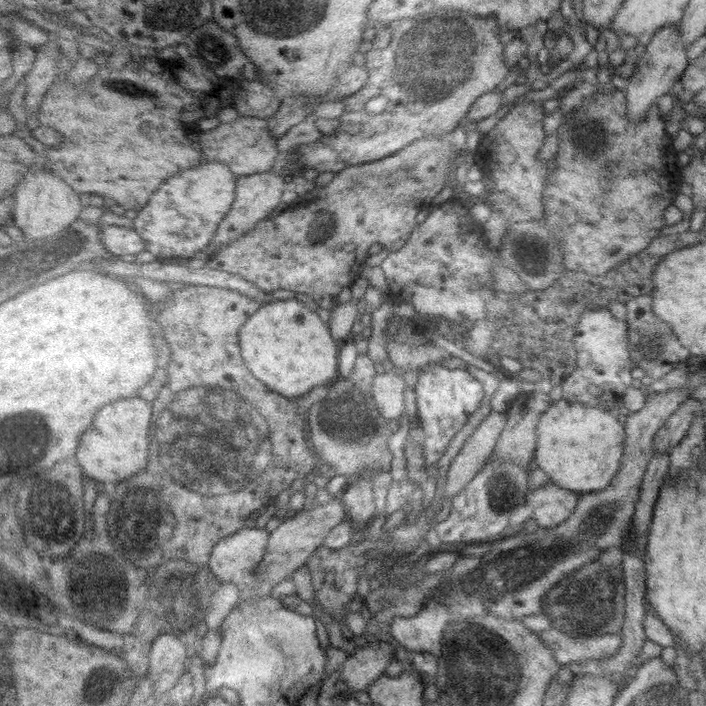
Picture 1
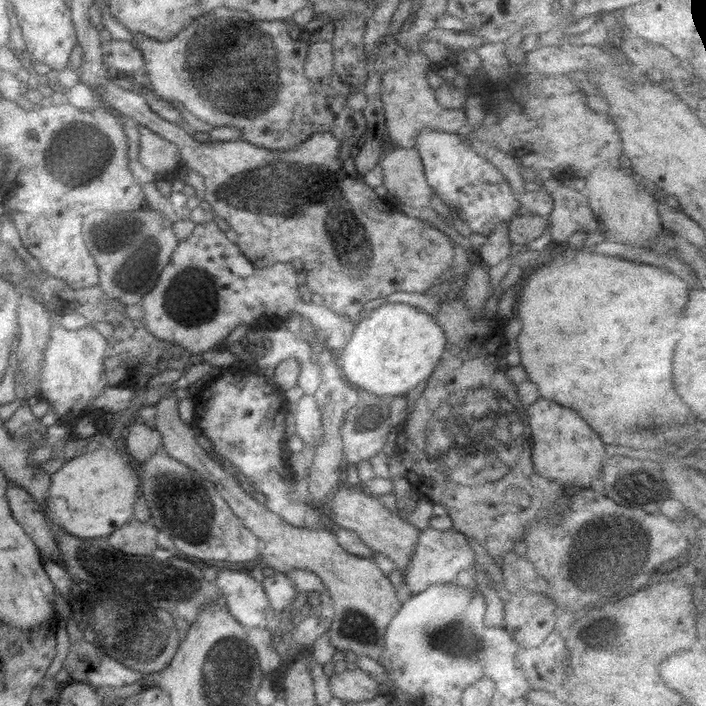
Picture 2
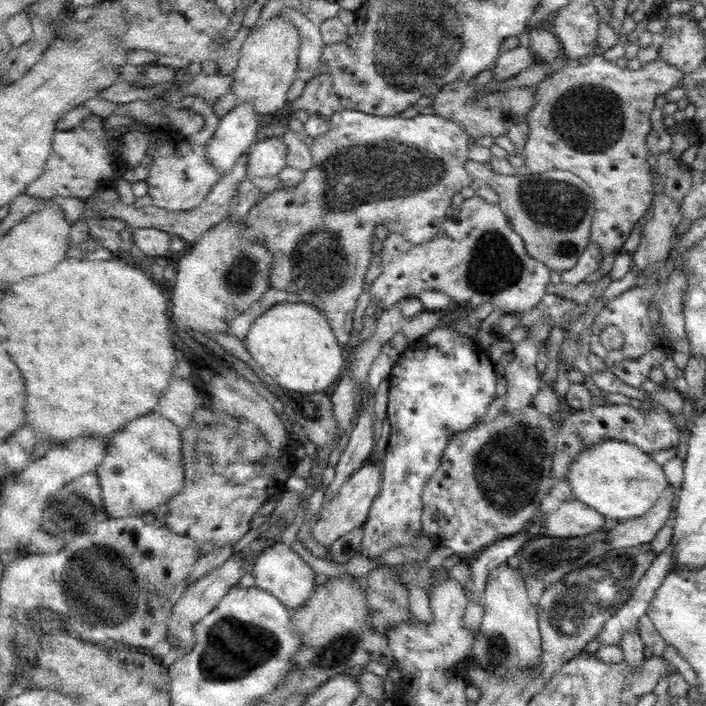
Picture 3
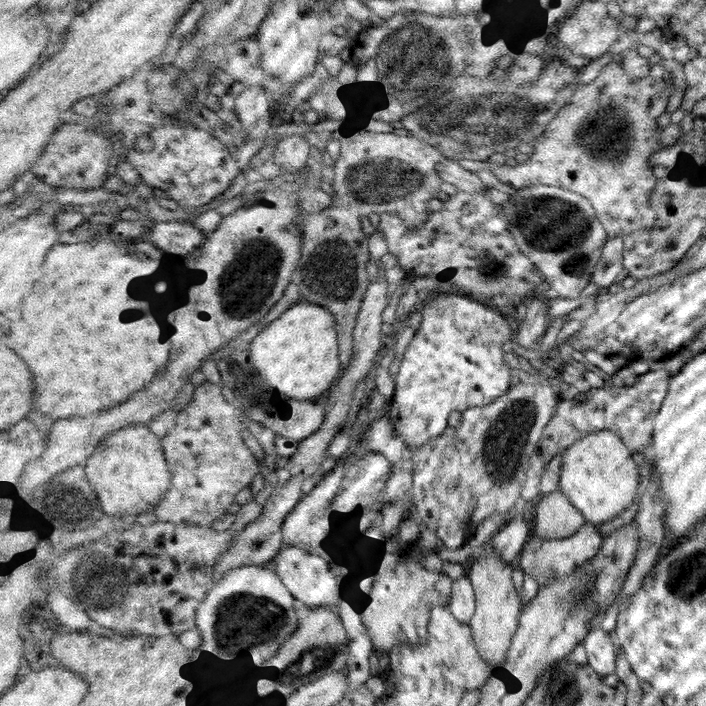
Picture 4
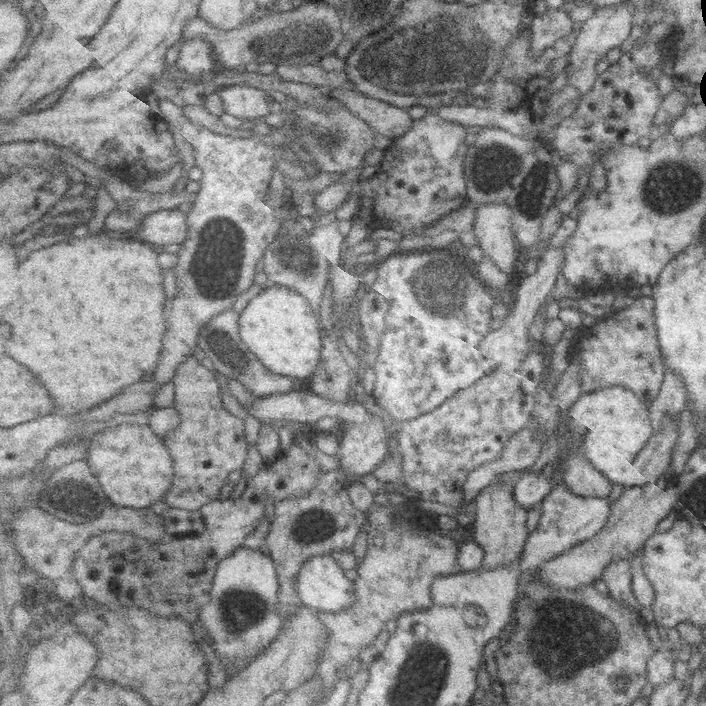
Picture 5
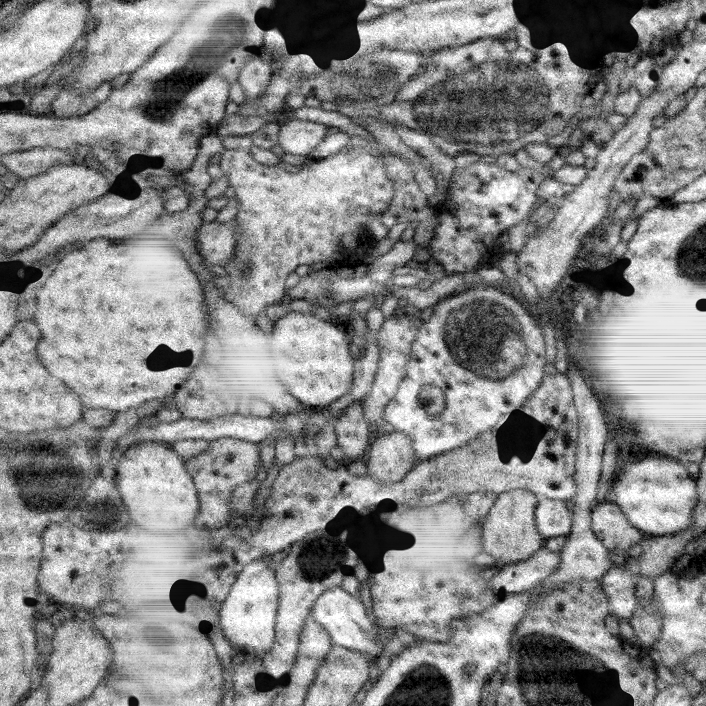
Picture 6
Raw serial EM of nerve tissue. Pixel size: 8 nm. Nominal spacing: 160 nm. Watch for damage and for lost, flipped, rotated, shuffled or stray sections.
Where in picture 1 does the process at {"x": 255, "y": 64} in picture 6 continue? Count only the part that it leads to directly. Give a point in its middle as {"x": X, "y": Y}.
{"x": 183, "y": 221}

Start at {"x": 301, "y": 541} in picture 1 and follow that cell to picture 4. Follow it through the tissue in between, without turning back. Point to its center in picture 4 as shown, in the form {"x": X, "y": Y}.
{"x": 363, "y": 488}

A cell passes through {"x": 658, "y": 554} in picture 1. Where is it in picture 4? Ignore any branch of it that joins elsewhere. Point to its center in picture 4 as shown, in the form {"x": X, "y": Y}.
{"x": 695, "y": 445}

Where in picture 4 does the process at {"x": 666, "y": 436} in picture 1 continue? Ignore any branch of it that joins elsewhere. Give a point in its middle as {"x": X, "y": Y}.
{"x": 545, "y": 562}

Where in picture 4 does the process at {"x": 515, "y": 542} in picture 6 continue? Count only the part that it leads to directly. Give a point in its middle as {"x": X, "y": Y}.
{"x": 498, "y": 609}

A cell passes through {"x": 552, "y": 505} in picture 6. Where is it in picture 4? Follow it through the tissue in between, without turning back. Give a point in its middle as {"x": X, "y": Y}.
{"x": 512, "y": 542}

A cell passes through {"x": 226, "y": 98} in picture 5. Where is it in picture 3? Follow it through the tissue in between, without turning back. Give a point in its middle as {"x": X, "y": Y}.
{"x": 269, "y": 158}

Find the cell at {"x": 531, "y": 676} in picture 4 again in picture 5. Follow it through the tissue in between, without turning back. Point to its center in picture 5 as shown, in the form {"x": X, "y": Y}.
{"x": 634, "y": 515}

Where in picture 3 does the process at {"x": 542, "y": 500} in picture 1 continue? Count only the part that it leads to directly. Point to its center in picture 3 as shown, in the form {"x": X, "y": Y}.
{"x": 575, "y": 519}

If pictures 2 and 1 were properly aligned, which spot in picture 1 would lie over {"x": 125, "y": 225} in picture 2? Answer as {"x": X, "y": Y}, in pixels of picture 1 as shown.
{"x": 548, "y": 207}

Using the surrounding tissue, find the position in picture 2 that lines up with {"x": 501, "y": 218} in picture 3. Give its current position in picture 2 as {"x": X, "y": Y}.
{"x": 178, "y": 248}

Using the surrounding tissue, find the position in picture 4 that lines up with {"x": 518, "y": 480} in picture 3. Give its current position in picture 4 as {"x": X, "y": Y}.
{"x": 511, "y": 471}

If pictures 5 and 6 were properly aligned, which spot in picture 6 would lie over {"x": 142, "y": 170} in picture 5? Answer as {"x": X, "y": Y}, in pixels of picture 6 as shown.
{"x": 174, "y": 186}

